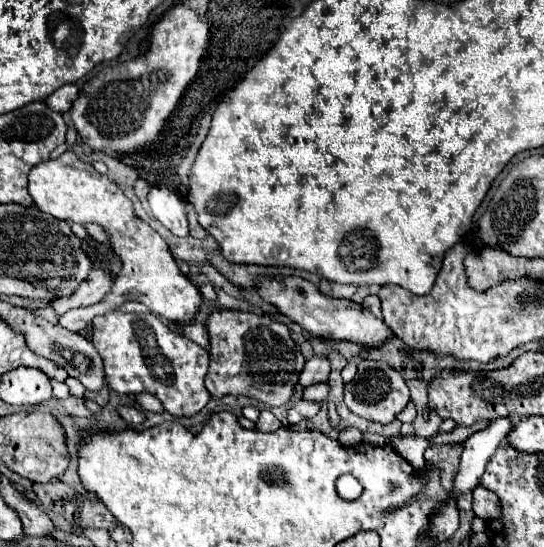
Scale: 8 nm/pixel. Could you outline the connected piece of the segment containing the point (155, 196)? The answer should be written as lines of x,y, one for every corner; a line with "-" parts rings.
153,187
149,193
149,205
153,215
177,237
187,237
187,205
167,187

